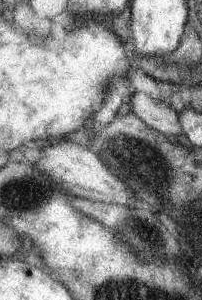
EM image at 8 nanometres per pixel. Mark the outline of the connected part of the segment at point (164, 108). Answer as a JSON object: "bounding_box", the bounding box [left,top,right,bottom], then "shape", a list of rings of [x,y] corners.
{"bounding_box":[129,92,183,135],"shape":[[[131,92],[129,99],[130,111],[146,124],[146,127],[161,132],[162,135],[183,134],[178,123],[178,112],[168,105],[156,103],[142,92]]]}

